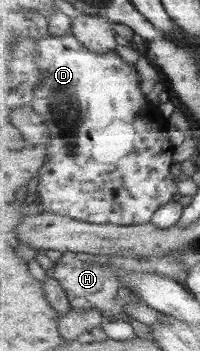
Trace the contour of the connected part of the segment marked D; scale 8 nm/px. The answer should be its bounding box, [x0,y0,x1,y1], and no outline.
[32,31,179,225]

